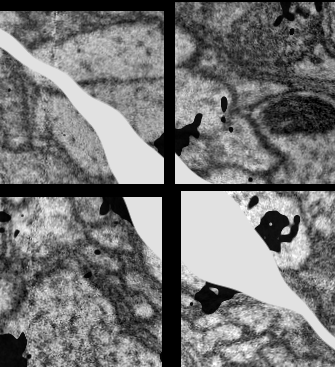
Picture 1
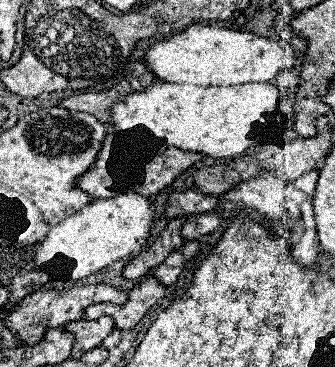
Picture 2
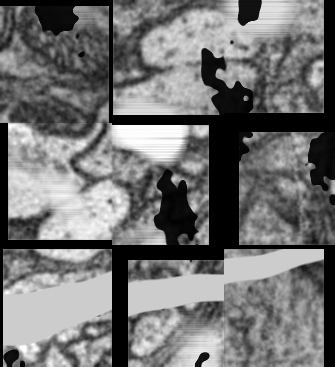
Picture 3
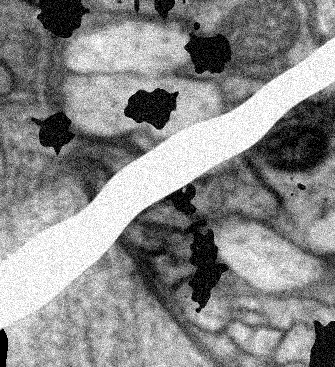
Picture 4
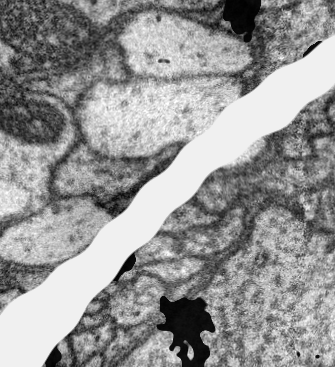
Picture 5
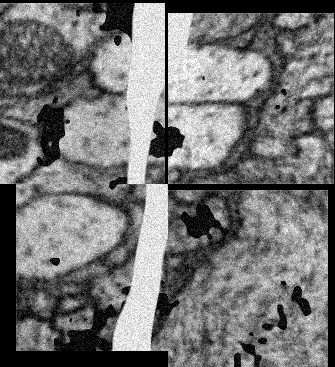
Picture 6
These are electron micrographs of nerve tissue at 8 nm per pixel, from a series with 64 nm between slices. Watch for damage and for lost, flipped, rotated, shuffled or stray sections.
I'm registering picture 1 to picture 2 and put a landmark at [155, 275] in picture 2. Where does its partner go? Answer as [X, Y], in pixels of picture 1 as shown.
[154, 309]

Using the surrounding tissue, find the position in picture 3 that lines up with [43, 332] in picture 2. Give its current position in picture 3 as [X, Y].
[53, 351]

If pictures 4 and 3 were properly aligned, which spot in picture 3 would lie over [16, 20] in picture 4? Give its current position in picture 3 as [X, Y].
[300, 15]

